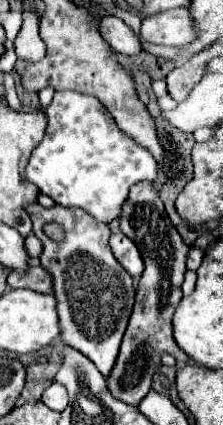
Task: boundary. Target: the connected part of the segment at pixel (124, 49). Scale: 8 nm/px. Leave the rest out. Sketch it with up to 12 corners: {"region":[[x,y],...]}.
{"region":[[116,16],[100,20],[100,34],[114,52],[142,50],[138,36]]}

